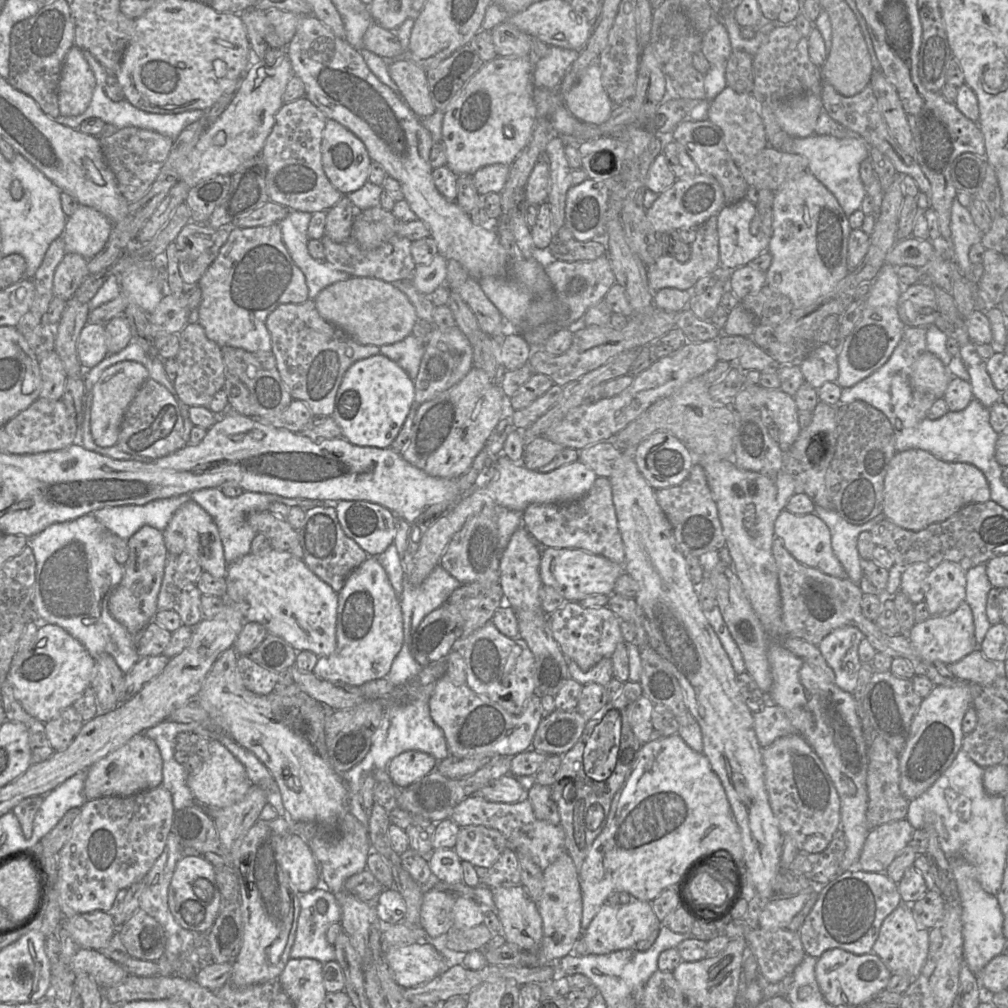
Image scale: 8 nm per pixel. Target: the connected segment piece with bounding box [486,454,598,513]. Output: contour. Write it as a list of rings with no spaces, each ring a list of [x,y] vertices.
[[[504,454],[497,456],[499,477],[486,484],[498,506],[523,513],[530,504],[566,504],[583,498],[598,478],[596,473],[580,461],[564,465],[549,473],[527,469],[522,463],[514,463]]]

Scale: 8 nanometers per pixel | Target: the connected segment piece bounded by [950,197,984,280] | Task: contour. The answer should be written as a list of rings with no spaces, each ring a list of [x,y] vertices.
[[[955,197],[951,209],[951,237],[953,248],[961,273],[972,280],[972,262],[969,250],[972,245],[981,242],[984,232],[974,223],[968,207],[957,202]]]

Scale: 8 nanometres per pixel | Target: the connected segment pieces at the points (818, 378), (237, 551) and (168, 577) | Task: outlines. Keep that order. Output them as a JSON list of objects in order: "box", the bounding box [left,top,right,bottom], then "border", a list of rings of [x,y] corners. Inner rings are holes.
[{"box":[801,343,839,389],"border":[[[829,343],[819,344],[801,363],[805,382],[819,389],[827,382],[836,382],[839,375],[838,352]]]},{"box":[190,488,339,564],"border":[[[203,488],[195,490],[191,493],[190,500],[196,502],[201,506],[215,522],[219,535],[222,541],[225,561],[231,564],[241,557],[250,553],[252,540],[258,534],[247,522],[249,514],[254,512],[267,511],[272,503],[283,503],[288,507],[299,506],[304,509],[313,508],[317,506],[325,506],[336,508],[339,501],[320,501],[309,499],[291,499],[276,494],[258,493],[244,491],[237,497],[228,497],[223,494],[219,488]]]},{"box":[157,553,203,627],"border":[[[168,553],[164,576],[157,598],[158,610],[174,610],[188,627],[195,627],[203,619],[201,595],[196,584],[184,579],[177,570],[179,555]]]}]

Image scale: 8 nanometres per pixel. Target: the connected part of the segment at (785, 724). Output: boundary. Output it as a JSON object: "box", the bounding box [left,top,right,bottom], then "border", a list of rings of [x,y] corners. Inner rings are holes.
{"box":[753,702,797,748],"border":[[[767,702],[758,712],[753,713],[754,729],[761,748],[771,745],[776,739],[797,733],[785,710]]]}

